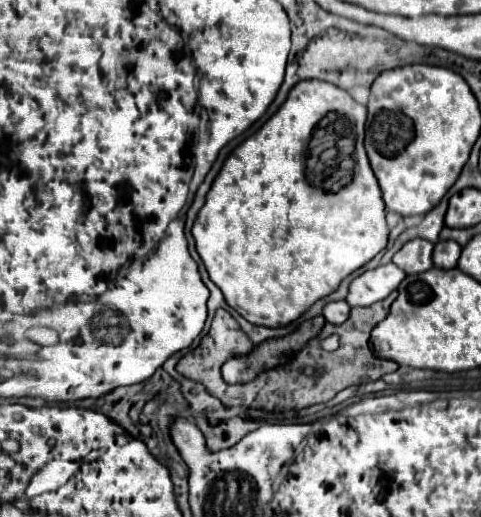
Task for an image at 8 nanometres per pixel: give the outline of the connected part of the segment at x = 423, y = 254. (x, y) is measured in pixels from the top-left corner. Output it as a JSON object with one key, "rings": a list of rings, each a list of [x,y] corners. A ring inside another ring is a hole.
{"rings":[[[413,239],[409,243],[405,243],[393,257],[393,263],[397,267],[401,267],[407,275],[415,275],[415,273],[423,273],[427,269],[433,267],[431,261],[431,253],[433,253],[433,243],[425,241],[425,239]]]}

